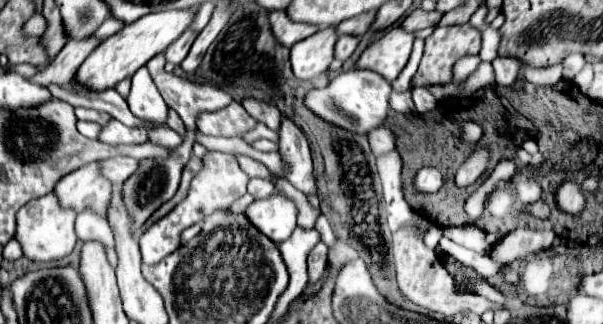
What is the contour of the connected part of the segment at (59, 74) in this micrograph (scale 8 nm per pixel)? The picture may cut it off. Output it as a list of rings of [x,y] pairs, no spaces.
[[[97,37],[69,39],[67,45],[61,49],[61,53],[51,61],[51,65],[33,77],[33,83],[47,87],[49,83],[63,85],[63,83],[71,81],[77,75],[81,63],[89,57],[89,53],[99,43],[101,43],[101,39],[97,39]]]

